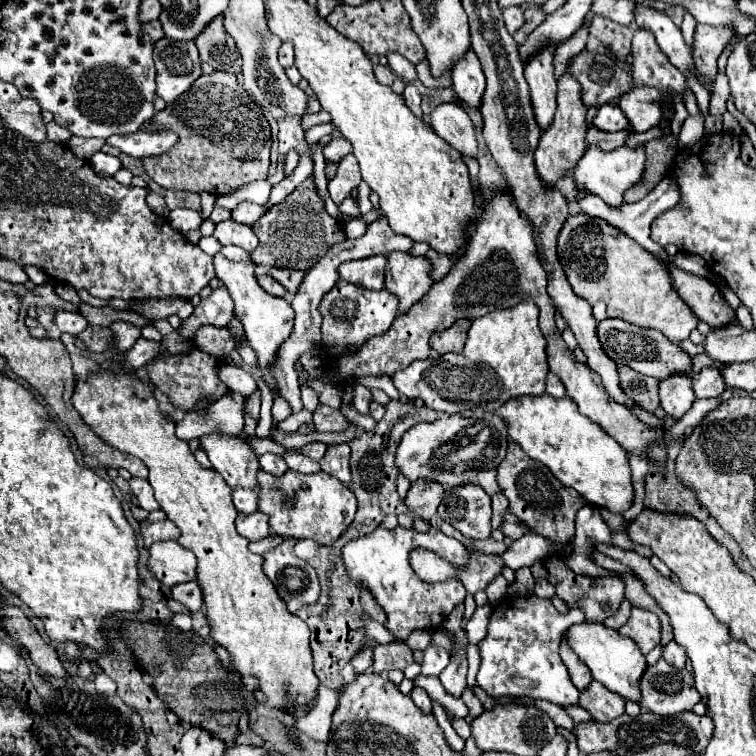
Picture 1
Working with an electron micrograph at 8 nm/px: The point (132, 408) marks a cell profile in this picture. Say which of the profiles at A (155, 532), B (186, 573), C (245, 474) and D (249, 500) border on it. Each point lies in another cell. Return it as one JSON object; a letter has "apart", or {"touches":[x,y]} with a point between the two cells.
{"A":{"touches":[172,522]},"B":{"touches":[193,554]},"C":{"touches":[222,477]},"D":{"touches":[232,501]}}

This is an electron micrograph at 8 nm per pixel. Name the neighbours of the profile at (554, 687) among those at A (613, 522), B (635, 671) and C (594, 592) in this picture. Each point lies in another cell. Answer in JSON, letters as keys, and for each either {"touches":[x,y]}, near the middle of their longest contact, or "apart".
{"A":"apart","B":{"touches":[574,624]},"C":{"touches":[579,610]}}

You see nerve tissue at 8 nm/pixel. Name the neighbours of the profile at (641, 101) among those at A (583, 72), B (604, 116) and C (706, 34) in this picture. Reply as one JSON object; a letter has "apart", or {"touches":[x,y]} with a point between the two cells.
{"A":{"touches":[625,93]},"B":{"touches":[625,114]},"C":"apart"}

